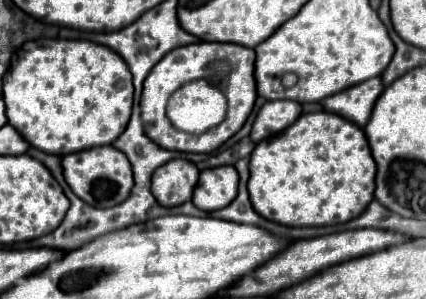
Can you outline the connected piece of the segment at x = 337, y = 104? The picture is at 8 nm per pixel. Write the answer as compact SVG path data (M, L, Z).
M371 78L361 84L355 84L353 88L347 88L335 96L327 96L321 106L337 116L343 116L345 120L351 120L353 124L365 128L375 100L383 92L381 78Z

